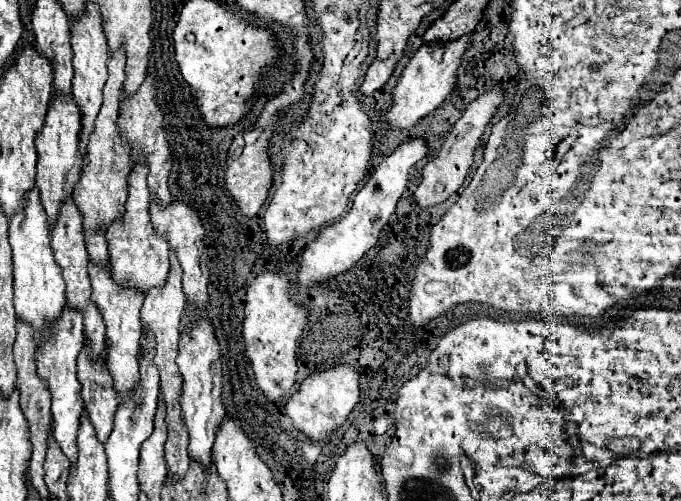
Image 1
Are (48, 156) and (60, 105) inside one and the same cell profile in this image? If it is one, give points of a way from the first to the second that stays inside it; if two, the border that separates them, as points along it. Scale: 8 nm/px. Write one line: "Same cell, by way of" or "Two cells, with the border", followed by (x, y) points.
Same cell, by way of (53, 139)

